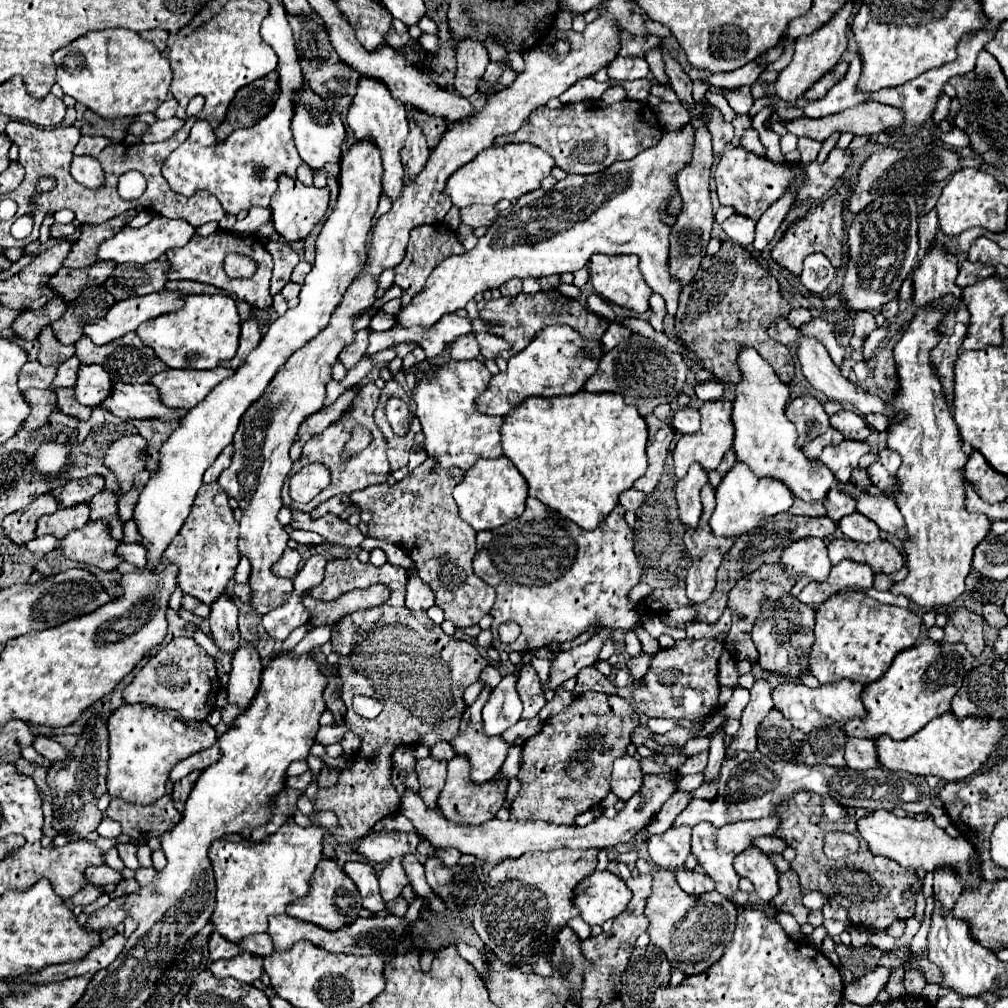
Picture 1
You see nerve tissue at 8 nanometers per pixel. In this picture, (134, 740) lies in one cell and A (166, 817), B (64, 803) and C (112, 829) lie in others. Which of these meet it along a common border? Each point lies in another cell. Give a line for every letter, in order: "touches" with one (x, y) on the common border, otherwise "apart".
A: touches (137, 802)
B: touches (108, 757)
C: apart

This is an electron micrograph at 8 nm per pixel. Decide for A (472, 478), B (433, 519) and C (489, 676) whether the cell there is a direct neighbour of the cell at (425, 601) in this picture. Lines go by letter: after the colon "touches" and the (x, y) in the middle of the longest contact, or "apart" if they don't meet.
A: apart
B: touches (428, 586)
C: apart

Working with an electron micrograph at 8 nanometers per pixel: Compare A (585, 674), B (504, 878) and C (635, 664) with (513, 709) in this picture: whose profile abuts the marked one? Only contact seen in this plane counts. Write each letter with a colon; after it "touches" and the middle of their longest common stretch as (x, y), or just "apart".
A: apart
B: apart
C: apart

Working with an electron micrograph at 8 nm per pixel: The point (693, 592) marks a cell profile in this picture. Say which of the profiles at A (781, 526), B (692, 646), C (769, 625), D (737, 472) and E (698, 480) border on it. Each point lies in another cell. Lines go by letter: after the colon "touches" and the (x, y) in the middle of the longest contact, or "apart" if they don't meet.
A: touches (716, 576)
B: apart
C: apart
D: touches (709, 520)
E: touches (702, 506)

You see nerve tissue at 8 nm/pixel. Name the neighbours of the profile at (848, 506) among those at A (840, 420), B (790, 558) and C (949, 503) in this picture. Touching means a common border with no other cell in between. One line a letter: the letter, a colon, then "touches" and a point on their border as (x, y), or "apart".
A: apart
B: apart
C: apart

